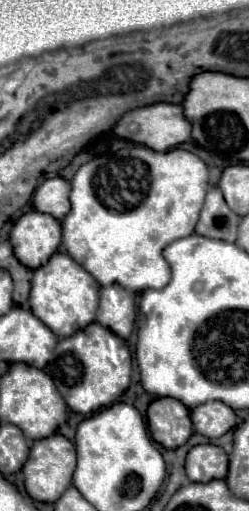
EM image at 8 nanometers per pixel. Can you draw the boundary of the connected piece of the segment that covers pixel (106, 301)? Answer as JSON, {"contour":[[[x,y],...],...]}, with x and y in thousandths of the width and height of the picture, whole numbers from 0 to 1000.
{"contour":[[[470,554],[406,562],[382,628],[438,640],[486,663],[510,663],[542,636],[542,573]]]}

